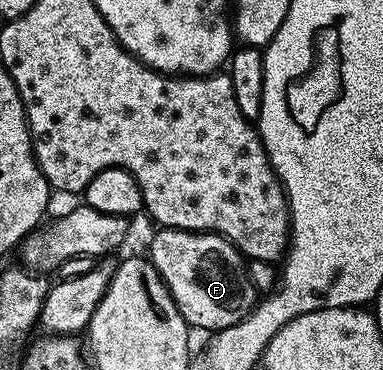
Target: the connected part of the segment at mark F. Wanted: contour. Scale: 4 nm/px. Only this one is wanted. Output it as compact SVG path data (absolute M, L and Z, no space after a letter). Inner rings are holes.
M159 227L157 231L150 240L150 265L166 283L191 329L207 328L210 334L221 332L251 312L256 303L254 284L242 265L242 253L229 240L214 232L188 232L184 228Z

